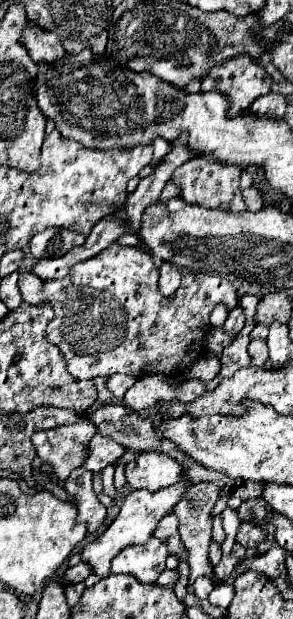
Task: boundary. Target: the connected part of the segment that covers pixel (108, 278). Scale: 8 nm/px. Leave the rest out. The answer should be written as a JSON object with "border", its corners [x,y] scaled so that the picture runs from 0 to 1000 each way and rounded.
{"border":[[[396,391],[321,417],[253,430],[253,436],[212,452],[143,456],[123,443],[82,439],[68,443],[61,465],[82,488],[116,494],[171,491],[184,498],[191,511],[157,530],[157,546],[205,562],[225,578],[225,595],[259,614],[382,607],[396,601],[451,604],[464,611],[485,604],[628,604],[635,595],[648,595],[676,578],[689,578],[689,553],[717,530],[717,504],[730,501],[730,494],[744,488],[765,488],[785,501],[812,494],[812,475],[792,456],[765,446],[696,439],[638,441],[587,478],[553,478],[539,468],[539,433],[526,420],[478,401],[410,397]]]}

